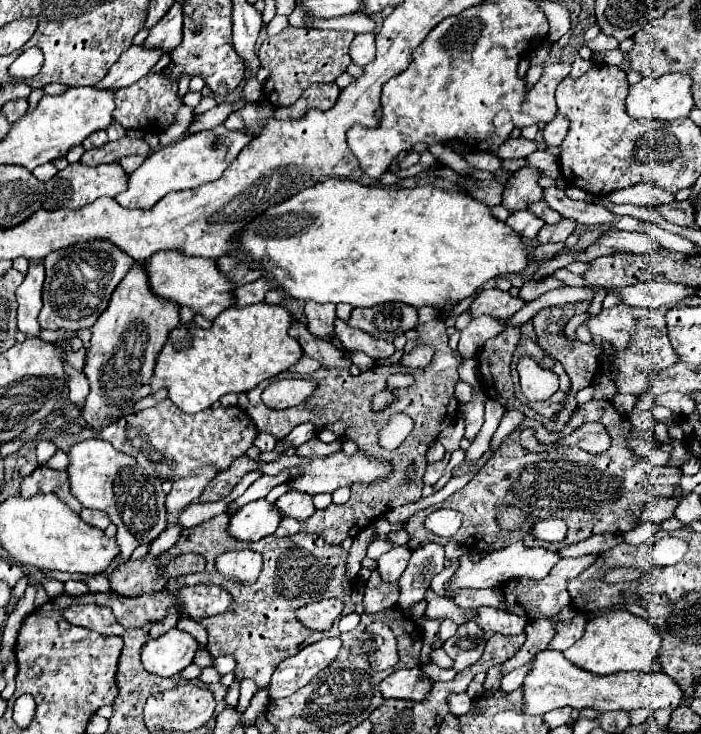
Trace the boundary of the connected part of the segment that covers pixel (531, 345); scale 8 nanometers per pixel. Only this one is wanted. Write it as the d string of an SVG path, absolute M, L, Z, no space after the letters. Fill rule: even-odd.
M532 320L527 321L520 327L520 333L522 333L522 337L520 337L520 343L518 343L518 347L516 347L516 359L520 359L520 357L524 357L524 355L540 355L542 353L542 349L540 349L537 344L536 334L533 328Z

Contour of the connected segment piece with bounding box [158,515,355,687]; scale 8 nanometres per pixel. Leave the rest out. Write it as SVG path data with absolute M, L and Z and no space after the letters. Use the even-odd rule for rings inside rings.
M216 515L192 529L182 531L174 547L170 547L158 557L158 565L166 565L170 557L178 557L182 553L200 553L206 557L208 561L206 570L166 581L166 591L178 593L178 589L184 586L194 586L197 583L215 584L227 590L234 599L232 607L224 615L198 621L208 631L206 649L210 651L212 657L234 655L236 659L234 675L238 679L250 677L256 681L258 687L264 687L270 683L270 677L280 661L296 655L302 647L316 643L322 637L339 636L341 633L338 624L342 617L338 617L327 631L314 631L314 629L306 629L296 619L296 609L308 603L314 603L314 601L336 597L344 603L342 615L352 613L355 605L352 605L350 601L350 591L354 583L344 577L346 551L342 551L342 547L328 545L322 539L322 535L298 533L298 535L290 535L284 539L268 535L268 537L262 537L260 541L244 543L244 541L234 541L232 537L226 535L224 531L226 519L228 519L226 515ZM240 549L252 549L264 557L264 567L254 585L226 581L214 567L214 561L220 553L240 551Z

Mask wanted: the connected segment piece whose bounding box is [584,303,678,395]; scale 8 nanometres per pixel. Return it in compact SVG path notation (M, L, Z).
M618 303L610 309L602 309L598 315L590 317L584 325L592 335L598 335L602 341L610 343L614 347L612 363L616 365L618 373L614 375L614 383L618 387L618 393L632 393L642 395L648 389L648 383L654 373L659 373L664 367L670 367L678 361L678 355L674 351L669 337L666 319L666 311L674 305L664 305L660 309L636 309L628 307L624 303Z

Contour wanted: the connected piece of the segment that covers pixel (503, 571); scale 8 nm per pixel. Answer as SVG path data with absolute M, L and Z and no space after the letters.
M520 541L512 543L504 549L490 551L480 563L472 563L468 559L468 553L462 555L460 559L460 569L456 571L456 577L452 577L452 587L446 583L446 597L454 597L458 589L464 587L474 587L474 589L486 589L486 587L498 587L500 583L516 577L528 577L528 579L544 579L550 569L560 561L558 551L548 551L548 549L538 549L538 547L524 547Z

